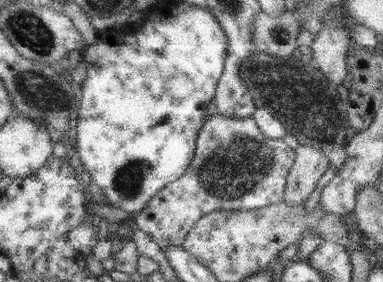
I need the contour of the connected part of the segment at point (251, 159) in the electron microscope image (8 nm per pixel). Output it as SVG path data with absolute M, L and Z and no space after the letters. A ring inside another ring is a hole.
M220 113L207 116L197 136L194 159L180 178L164 186L156 196L152 196L147 206L136 216L136 226L150 233L154 242L166 252L166 247L172 243L181 245L194 223L205 214L221 210L252 210L281 203L287 176L294 162L295 150L286 145L284 139L264 135L252 116L229 117Z

